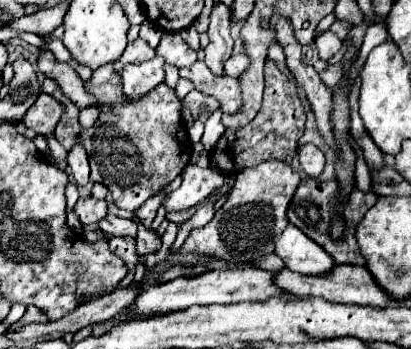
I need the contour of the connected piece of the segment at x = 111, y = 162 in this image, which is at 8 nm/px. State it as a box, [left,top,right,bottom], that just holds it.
[43,39,217,211]

